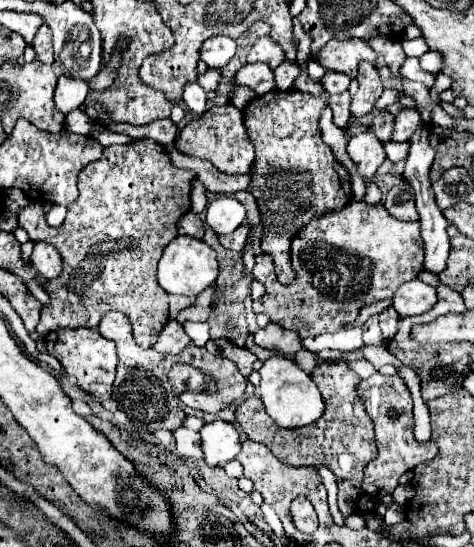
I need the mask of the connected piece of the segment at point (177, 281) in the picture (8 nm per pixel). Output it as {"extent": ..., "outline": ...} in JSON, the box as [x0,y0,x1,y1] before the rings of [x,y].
{"extent":[157,236,219,296],"outline":[[[191,236],[173,238],[165,246],[157,268],[159,286],[169,294],[185,294],[185,296],[197,296],[199,292],[203,292],[209,284],[217,280],[217,274],[219,274],[217,252],[203,240],[195,240]]]}

